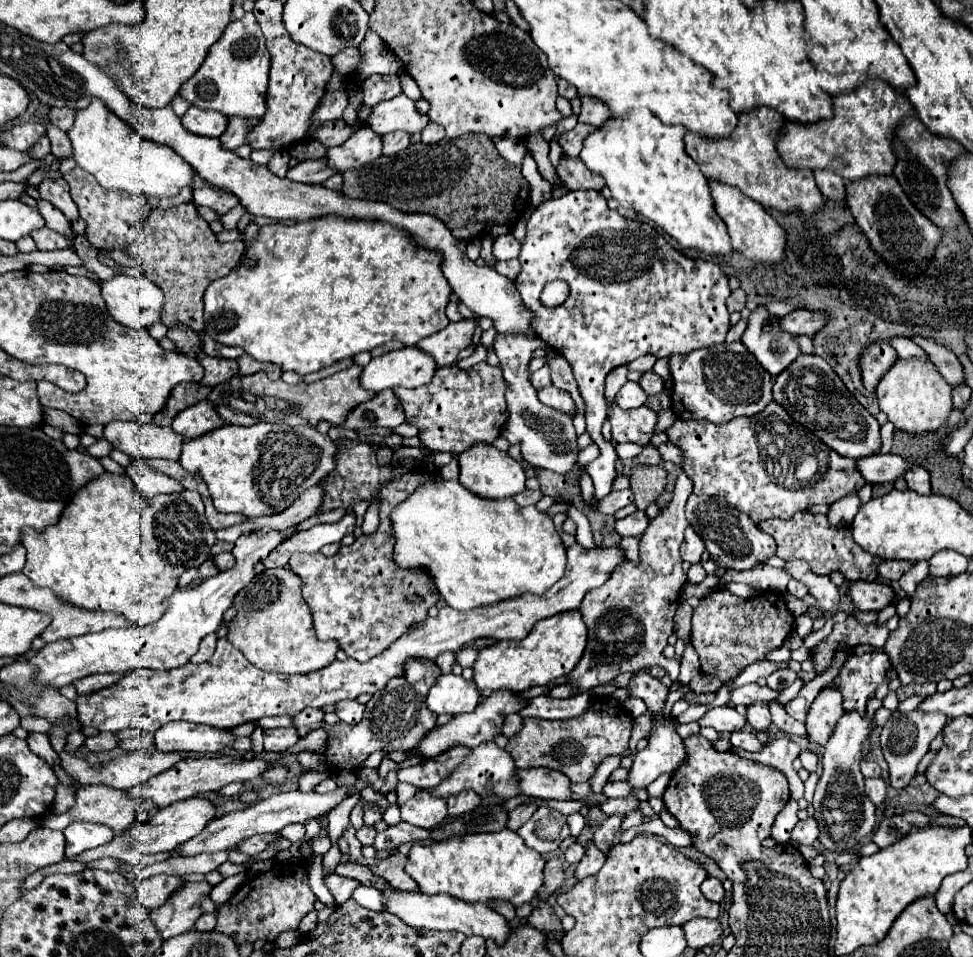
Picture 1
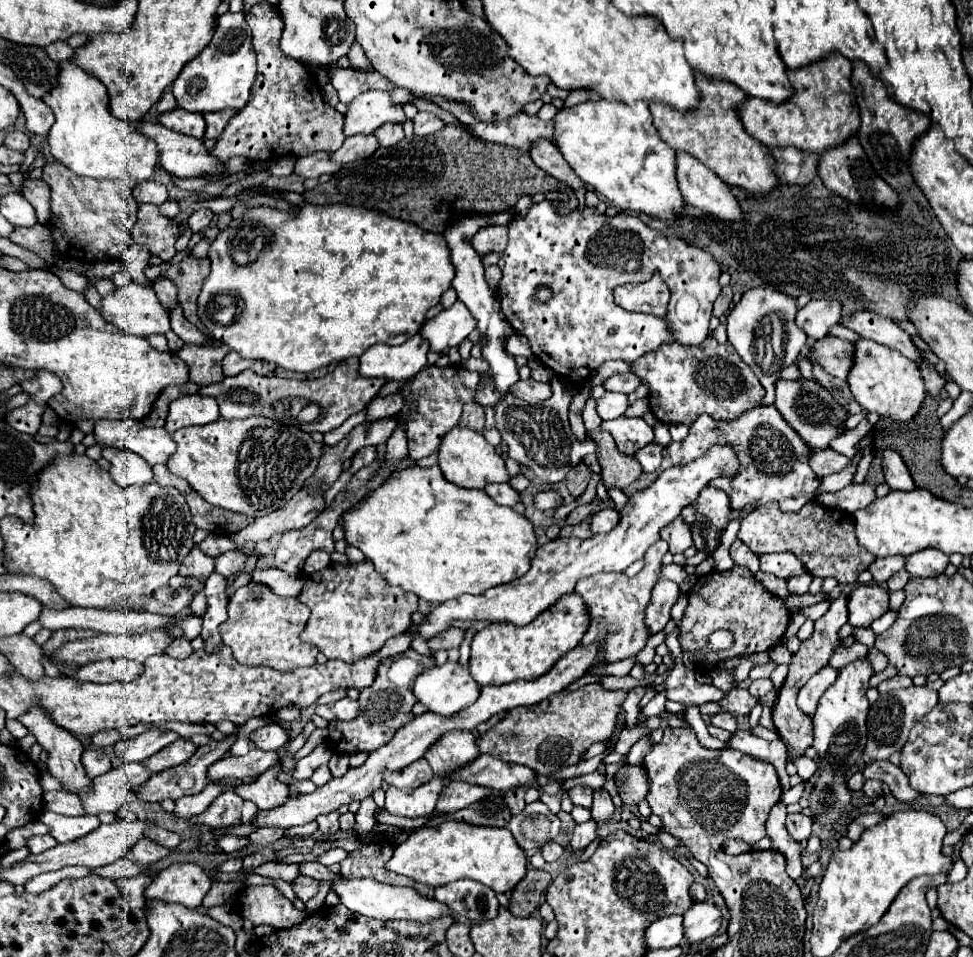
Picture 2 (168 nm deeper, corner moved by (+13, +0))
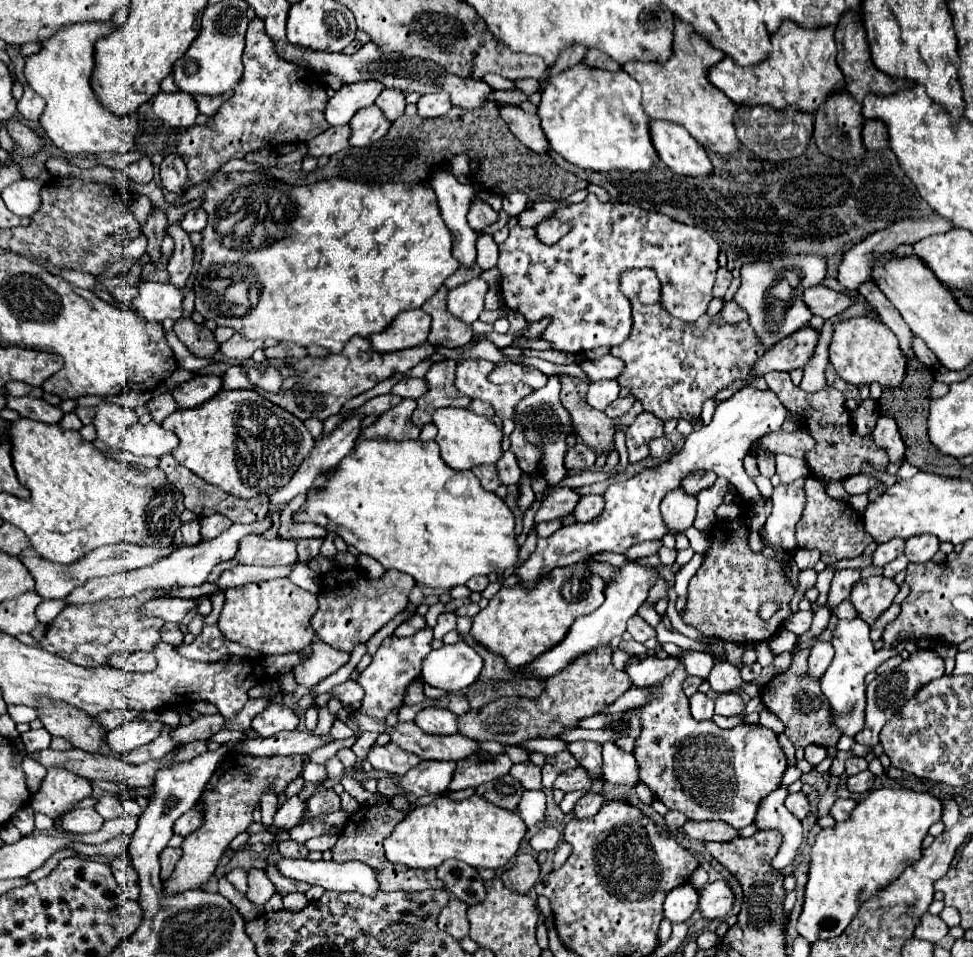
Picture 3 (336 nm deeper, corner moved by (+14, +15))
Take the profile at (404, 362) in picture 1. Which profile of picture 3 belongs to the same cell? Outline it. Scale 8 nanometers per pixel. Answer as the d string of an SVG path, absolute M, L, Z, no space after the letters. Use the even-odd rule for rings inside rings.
M404 310L394 318L390 328L376 332L370 336L374 350L378 352L394 352L404 348L414 348L426 342L430 332L432 318L424 310Z

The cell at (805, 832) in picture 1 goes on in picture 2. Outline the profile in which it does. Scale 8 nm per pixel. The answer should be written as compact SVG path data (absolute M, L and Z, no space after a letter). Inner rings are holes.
M803 813L787 815L787 823L785 823L791 839L797 843L805 843L811 837L811 825L813 825L813 819Z

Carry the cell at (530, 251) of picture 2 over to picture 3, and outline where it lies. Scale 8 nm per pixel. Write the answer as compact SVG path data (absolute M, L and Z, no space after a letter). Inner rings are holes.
M588 194L580 204L570 204L556 210L552 216L570 220L572 232L568 232L558 244L546 246L536 238L534 228L514 226L506 242L498 246L498 268L502 272L502 296L506 306L524 314L528 322L540 322L542 318L548 318L542 338L552 342L556 350L578 354L598 346L618 346L622 340L626 340L632 328L632 316L630 300L620 292L620 274L632 270L632 266L656 270L661 284L663 308L684 322L696 322L714 298L712 284L718 270L720 248L706 230L676 222L670 216L662 216L658 212L646 212L634 204L602 204L594 194Z

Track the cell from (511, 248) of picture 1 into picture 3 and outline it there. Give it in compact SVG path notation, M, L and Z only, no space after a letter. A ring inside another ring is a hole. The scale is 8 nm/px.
M474 198L472 204L470 204L470 212L468 212L468 224L480 232L484 226L490 226L498 220L498 212L492 210L490 204L486 204L484 200L480 198Z

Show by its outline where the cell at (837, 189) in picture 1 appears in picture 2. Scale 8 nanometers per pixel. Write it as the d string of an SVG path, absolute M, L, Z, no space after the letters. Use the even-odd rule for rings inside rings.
M793 147L783 151L771 151L777 159L775 173L781 177L781 183L789 185L809 185L817 177L817 155L803 155Z

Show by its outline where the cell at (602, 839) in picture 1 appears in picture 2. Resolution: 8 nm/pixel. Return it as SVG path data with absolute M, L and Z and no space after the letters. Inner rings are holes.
M599 789L593 795L593 805L591 805L591 819L595 823L603 823L609 821L615 813L615 805L611 801L611 795L607 789Z

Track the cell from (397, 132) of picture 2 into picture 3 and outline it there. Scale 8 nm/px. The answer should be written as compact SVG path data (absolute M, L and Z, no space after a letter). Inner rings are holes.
M384 88L380 92L380 96L376 98L376 106L382 108L384 116L394 122L398 116L404 114L404 108L406 108L406 94L400 92L398 88Z

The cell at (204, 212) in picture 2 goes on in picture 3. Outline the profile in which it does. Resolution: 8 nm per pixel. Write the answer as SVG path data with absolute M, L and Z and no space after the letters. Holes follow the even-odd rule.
M196 208L196 210L190 210L190 212L186 212L186 216L182 218L182 230L184 232L188 232L188 234L192 234L192 232L202 232L202 228L206 226L206 212L202 212L200 208Z

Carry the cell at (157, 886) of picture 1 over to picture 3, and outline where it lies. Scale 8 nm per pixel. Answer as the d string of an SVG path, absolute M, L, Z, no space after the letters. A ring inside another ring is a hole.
M114 858L112 860L112 872L116 876L118 886L126 892L128 900L138 900L140 896L140 886L138 886L138 874L134 872L134 866L130 864L130 860L122 860L122 858Z

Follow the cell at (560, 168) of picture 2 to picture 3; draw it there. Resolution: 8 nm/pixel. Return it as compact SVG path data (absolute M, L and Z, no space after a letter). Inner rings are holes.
M502 104L502 106L498 106L498 112L500 112L502 120L510 126L510 132L522 144L526 144L534 152L546 152L548 140L540 128L540 120L536 114L524 112L516 104Z

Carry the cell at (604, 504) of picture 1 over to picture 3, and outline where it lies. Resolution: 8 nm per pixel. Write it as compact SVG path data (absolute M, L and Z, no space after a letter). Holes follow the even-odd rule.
M560 486L560 488L552 488L546 496L546 500L540 504L536 516L534 516L534 522L540 524L540 522L546 522L546 520L558 520L562 518L564 514L570 514L574 510L574 504L580 496L566 488L566 486Z

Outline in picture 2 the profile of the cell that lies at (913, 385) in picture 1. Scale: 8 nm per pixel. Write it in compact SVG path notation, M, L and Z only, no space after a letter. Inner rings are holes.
M869 339L855 343L855 367L851 369L847 383L853 397L865 411L879 413L881 417L893 419L897 423L911 421L919 413L919 407L923 405L927 395L921 371L915 363L911 363L911 359L903 357L899 351L887 345Z

